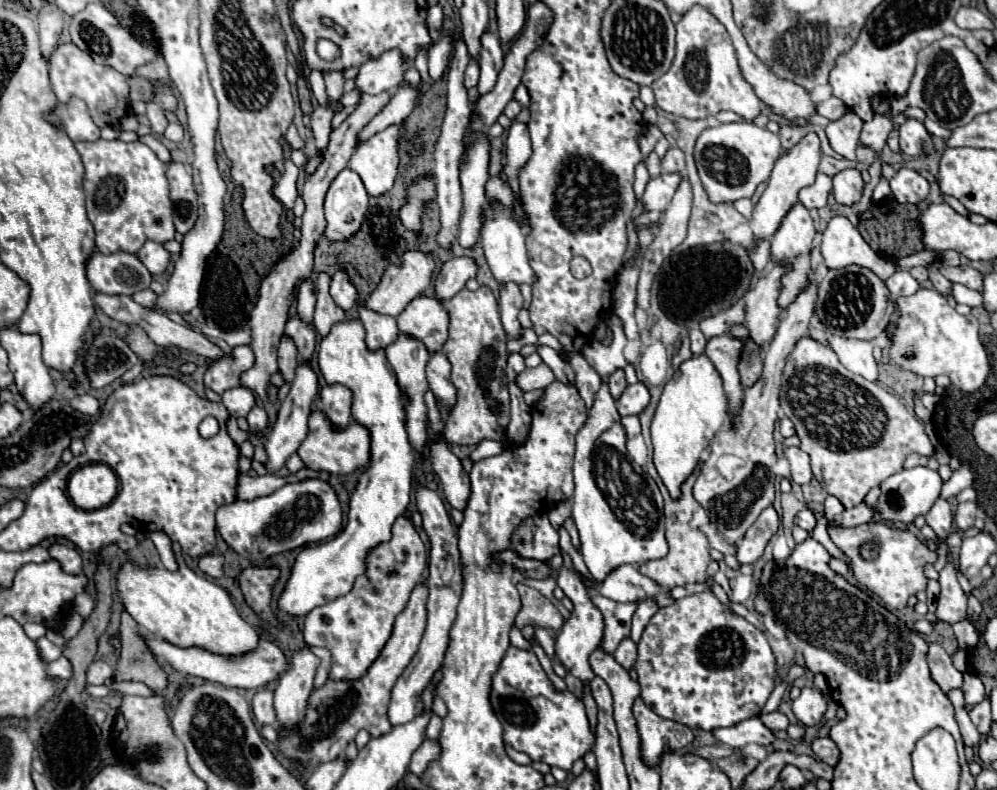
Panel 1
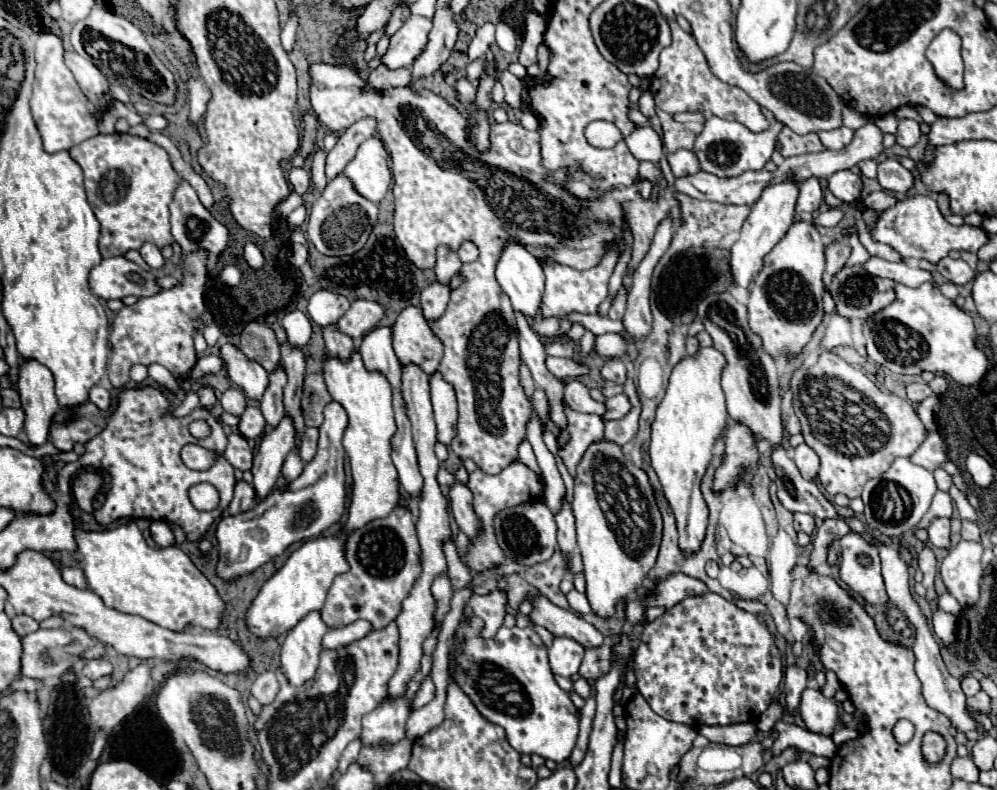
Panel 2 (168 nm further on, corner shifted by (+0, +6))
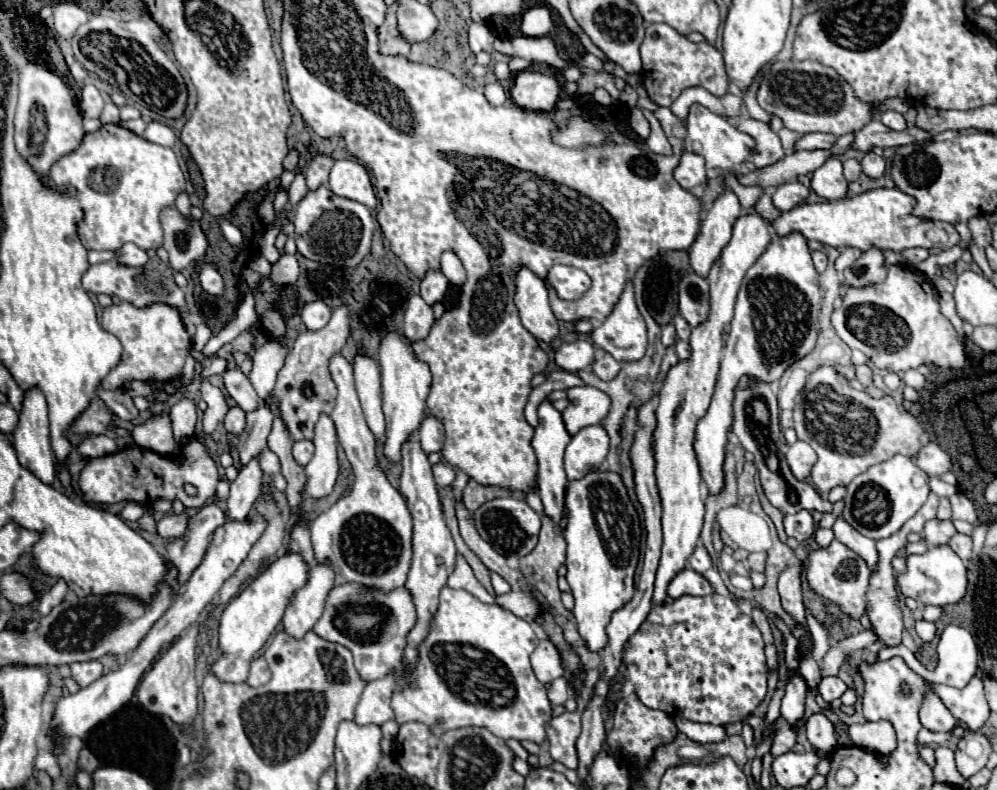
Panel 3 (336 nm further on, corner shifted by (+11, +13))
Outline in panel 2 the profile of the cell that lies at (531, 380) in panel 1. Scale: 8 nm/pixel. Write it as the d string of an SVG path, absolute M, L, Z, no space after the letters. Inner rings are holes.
M547 356L547 368L557 378L575 378L589 372L589 366L585 362L577 362L575 358L555 358L555 356Z

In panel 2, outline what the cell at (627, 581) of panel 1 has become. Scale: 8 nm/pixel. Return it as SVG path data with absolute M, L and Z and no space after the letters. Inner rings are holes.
M671 574L667 578L655 580L653 598L649 598L647 604L671 608L671 606L679 604L683 598L701 596L705 592L709 592L705 582L701 582L697 578L691 578L691 576L685 576L685 574Z

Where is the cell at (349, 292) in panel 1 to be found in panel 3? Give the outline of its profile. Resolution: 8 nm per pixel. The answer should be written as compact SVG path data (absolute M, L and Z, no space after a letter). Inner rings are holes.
M310 301L302 307L302 321L310 331L322 329L332 317L332 309L324 301Z

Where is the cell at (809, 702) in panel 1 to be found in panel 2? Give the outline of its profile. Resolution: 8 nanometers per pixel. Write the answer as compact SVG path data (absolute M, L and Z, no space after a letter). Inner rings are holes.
M805 688L799 710L801 710L801 718L803 718L805 726L811 732L823 734L823 736L831 736L835 732L837 718L839 718L837 704L835 704L835 700L825 698L819 690Z

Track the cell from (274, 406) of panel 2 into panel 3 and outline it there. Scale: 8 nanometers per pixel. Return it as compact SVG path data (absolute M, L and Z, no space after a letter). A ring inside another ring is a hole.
M260 401L258 409L250 411L246 415L246 429L240 435L238 451L240 451L240 461L248 463L254 455L258 455L262 449L266 449L266 439L272 427L272 413L266 405L266 401Z

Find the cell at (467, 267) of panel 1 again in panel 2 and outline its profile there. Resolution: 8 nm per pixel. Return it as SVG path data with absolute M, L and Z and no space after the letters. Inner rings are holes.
M439 282L431 284L429 288L425 288L421 292L421 308L423 308L423 316L429 322L439 320L439 316L443 316L447 302L449 302L449 286L443 286Z

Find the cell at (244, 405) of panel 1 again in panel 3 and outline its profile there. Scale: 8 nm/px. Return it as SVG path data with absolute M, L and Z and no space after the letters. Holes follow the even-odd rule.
M208 381L202 383L202 399L208 403L208 409L202 419L202 433L210 435L216 425L224 420L224 415L228 413L228 399L222 393L222 389L210 385Z

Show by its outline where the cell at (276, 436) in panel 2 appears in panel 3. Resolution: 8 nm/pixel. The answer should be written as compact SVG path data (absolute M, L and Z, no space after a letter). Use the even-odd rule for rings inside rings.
M260 455L252 457L248 465L244 465L238 477L230 483L230 495L226 499L228 519L244 519L250 515L256 499L262 493L264 473L260 469Z

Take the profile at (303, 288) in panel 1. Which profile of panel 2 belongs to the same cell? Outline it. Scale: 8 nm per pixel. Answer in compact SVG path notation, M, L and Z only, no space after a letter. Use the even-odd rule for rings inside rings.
M293 310L281 320L281 324L283 324L285 332L287 332L287 344L291 348L305 348L305 344L309 342L309 336L311 336L309 318L303 312Z

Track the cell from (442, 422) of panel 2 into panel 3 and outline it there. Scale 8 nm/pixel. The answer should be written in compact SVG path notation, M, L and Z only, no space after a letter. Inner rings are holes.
M426 413L422 423L420 423L416 437L418 437L418 441L426 453L432 453L432 451L438 453L442 449L442 439L444 439L444 429L442 429L440 417Z

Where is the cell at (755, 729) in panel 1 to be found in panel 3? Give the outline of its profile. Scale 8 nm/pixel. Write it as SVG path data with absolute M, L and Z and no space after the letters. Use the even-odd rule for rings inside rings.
M676 719L674 723L680 733L684 733L688 739L698 743L716 743L716 741L724 741L726 737L726 729L722 725L704 725L688 719Z

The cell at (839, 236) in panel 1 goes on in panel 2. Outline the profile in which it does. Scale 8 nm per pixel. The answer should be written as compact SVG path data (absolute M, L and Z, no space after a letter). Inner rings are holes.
M841 242L841 244L829 244L827 250L825 250L825 258L827 258L827 274L835 276L835 274L845 266L849 254L851 254L851 248L849 248L845 242Z

